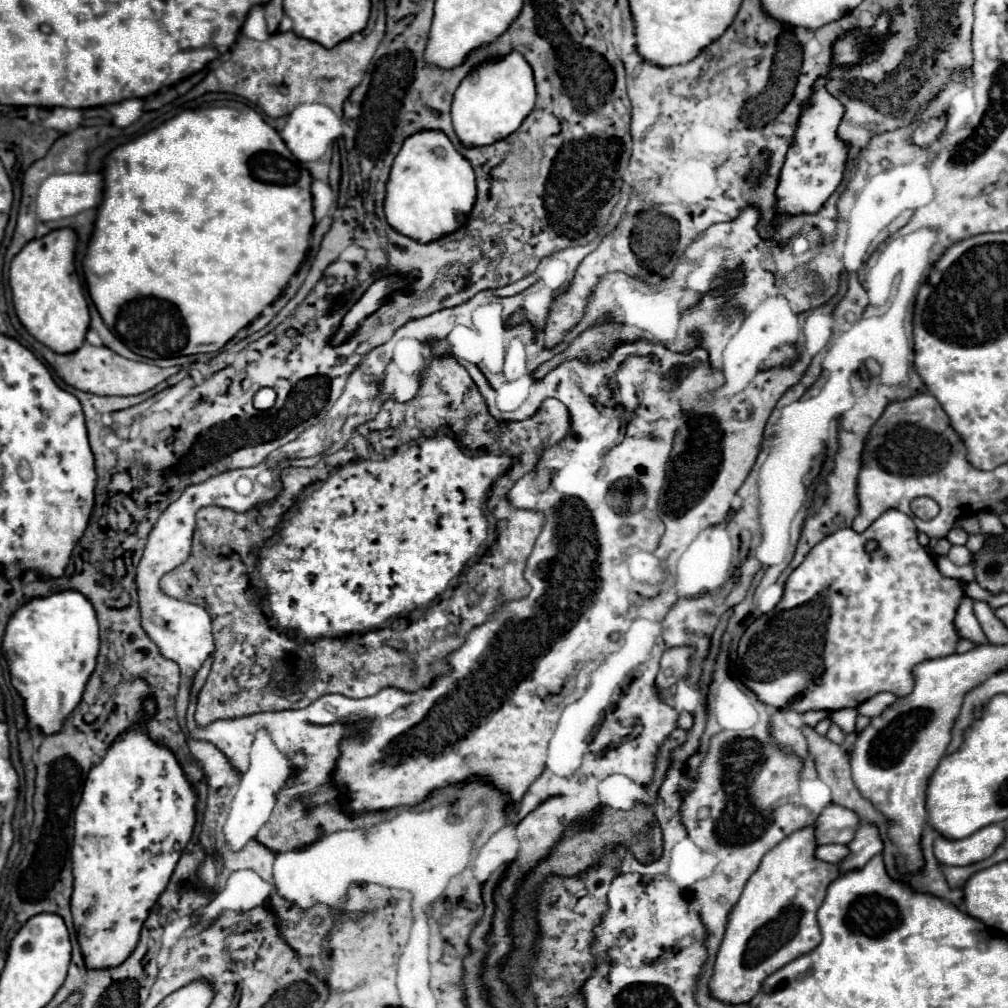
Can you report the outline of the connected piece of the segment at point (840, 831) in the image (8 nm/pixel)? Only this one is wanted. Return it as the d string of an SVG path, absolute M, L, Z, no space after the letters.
M828 806L816 818L816 842L818 844L846 844L858 830L858 814L850 814L844 806Z

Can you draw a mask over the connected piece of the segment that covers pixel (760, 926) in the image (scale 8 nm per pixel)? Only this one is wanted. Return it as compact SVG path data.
M806 826L784 838L764 856L728 918L710 980L714 998L730 1004L750 1002L770 974L818 946L820 930L816 914L830 882L838 878L838 866L818 860L816 848L814 834L810 834L810 826Z

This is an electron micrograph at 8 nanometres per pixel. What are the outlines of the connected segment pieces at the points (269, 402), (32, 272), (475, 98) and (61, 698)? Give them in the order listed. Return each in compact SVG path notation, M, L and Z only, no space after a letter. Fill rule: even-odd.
M262 388L254 396L254 408L256 410L270 410L276 402L276 392L272 388Z
M72 228L52 230L42 238L30 240L10 264L10 286L20 322L36 340L58 354L78 350L90 324L88 302L74 264L76 240Z
M520 52L500 60L486 60L460 82L452 100L452 124L464 146L486 146L510 136L534 108L534 76Z
M74 590L56 592L48 598L36 598L24 604L16 614L10 618L2 650L8 654L10 660L10 676L12 686L24 700L24 714L28 720L28 730L38 730L40 734L58 734L62 730L64 720L72 714L72 710L78 706L84 686L96 666L96 654L98 654L98 622L96 612L86 596Z

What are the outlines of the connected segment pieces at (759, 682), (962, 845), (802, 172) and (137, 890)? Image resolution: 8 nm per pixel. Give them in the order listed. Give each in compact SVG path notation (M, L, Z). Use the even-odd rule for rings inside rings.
M888 510L884 512L866 532L858 534L852 528L842 528L830 536L826 536L820 544L816 544L810 554L804 558L804 562L790 574L790 578L786 580L786 590L782 600L778 602L776 610L772 616L764 616L754 620L738 646L738 658L736 658L736 672L740 676L740 680L758 694L760 702L768 704L768 706L776 706L776 708L790 708L796 712L806 712L806 710L840 710L840 708L856 708L862 702L866 702L868 698L872 698L874 694L880 692L892 692L896 696L906 696L910 694L910 690L914 688L914 666L924 662L924 660L932 660L932 658L940 658L940 656L950 656L956 652L956 644L960 640L960 634L956 632L954 626L954 618L956 618L956 610L960 606L960 600L964 598L964 582L958 578L948 578L938 570L936 558L918 542L918 530L912 522L910 516L902 514L900 510ZM874 540L878 542L878 548L868 552L866 544Z
M990 824L958 842L946 842L946 838L934 840L934 854L940 864L968 866L994 854L994 850L1006 840L1006 830L1000 824Z
M814 82L814 94L810 94L810 102L806 102L802 108L802 118L798 120L794 142L790 144L786 162L780 170L776 186L776 214L816 214L840 186L850 150L850 146L838 138L838 122L842 122L844 112L846 108L842 102L838 102L838 98L826 90L826 82Z
M146 698L144 716L130 726L130 730L122 732L106 750L106 756L88 772L82 800L76 808L72 846L72 916L86 966L90 968L114 968L136 948L140 928L170 882L174 866L190 842L196 824L198 794L194 794L194 786L190 786L190 780L182 774L182 766L174 758L174 752L154 742L146 730L146 722L154 718L154 714L156 702L154 698Z

